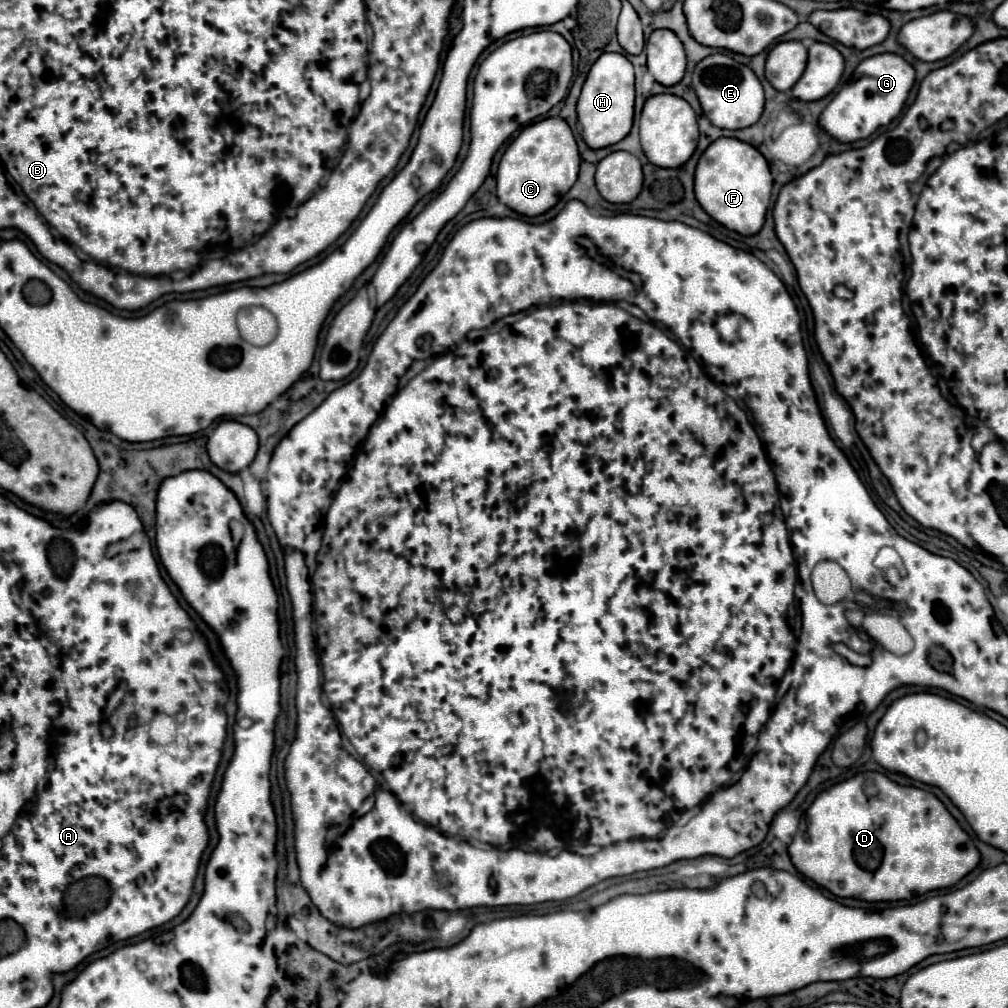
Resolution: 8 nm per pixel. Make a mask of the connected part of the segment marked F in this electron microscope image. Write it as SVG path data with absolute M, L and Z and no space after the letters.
M720 137L702 153L696 167L696 199L702 209L724 227L740 235L758 233L766 221L770 193L770 167L756 147L734 137Z

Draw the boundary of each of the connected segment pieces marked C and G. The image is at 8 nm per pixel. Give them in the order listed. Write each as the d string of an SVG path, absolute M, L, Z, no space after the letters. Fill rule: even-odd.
M562 117L542 119L538 123L526 125L508 145L496 175L496 195L500 203L520 215L542 215L552 209L558 199L576 183L578 167L580 155L568 123Z
M882 53L864 59L852 79L840 89L840 93L826 105L818 125L836 141L852 143L870 137L880 125L888 125L902 111L908 93L914 85L914 69L894 53Z

